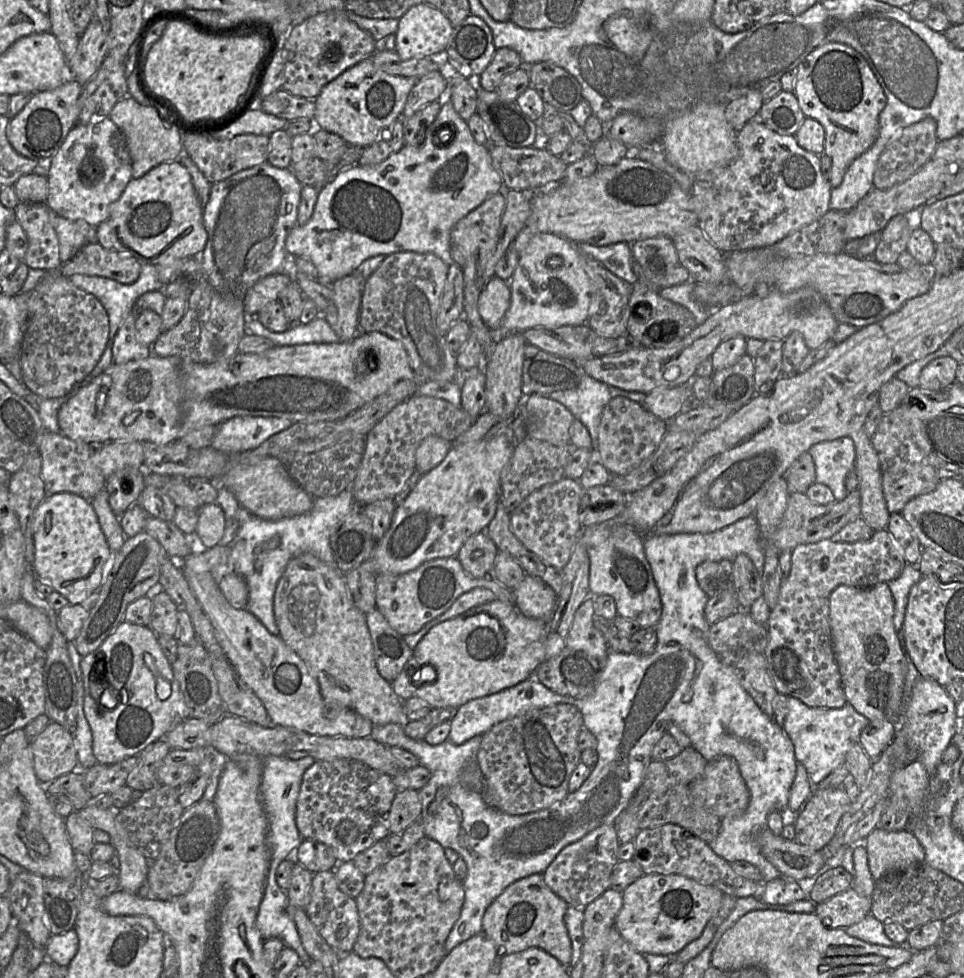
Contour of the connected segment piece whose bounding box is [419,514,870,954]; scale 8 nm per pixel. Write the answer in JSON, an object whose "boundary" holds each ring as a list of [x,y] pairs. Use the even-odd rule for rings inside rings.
{"boundary":[[[754,514],[712,533],[679,533],[644,537],[643,547],[662,605],[661,617],[655,626],[657,644],[652,654],[625,654],[610,650],[602,664],[602,672],[594,693],[583,699],[556,694],[534,676],[498,693],[468,701],[457,708],[455,715],[449,721],[450,732],[447,741],[460,745],[474,736],[482,736],[494,725],[529,710],[570,704],[581,712],[583,727],[596,737],[598,760],[591,768],[588,778],[575,792],[568,793],[562,801],[537,812],[514,816],[506,814],[488,806],[480,793],[462,790],[461,783],[450,786],[448,795],[439,803],[436,814],[422,812],[419,820],[422,822],[425,837],[438,842],[444,849],[455,850],[467,866],[467,874],[463,880],[464,903],[460,917],[445,941],[446,954],[482,932],[482,918],[486,909],[506,887],[530,875],[543,874],[564,847],[580,840],[602,825],[614,825],[641,786],[646,769],[653,760],[652,749],[667,732],[669,724],[678,725],[689,737],[691,746],[707,762],[720,756],[730,756],[736,760],[750,793],[749,806],[740,816],[726,816],[721,819],[719,833],[708,845],[716,855],[729,863],[746,861],[753,864],[761,872],[763,882],[766,882],[782,874],[761,853],[757,834],[768,828],[767,818],[771,812],[783,812],[787,808],[797,763],[805,767],[812,785],[818,785],[845,762],[846,754],[854,744],[860,742],[862,730],[870,723],[870,720],[857,712],[849,702],[841,708],[818,708],[809,707],[799,699],[788,696],[788,713],[784,725],[779,726],[773,718],[761,711],[733,671],[724,666],[711,649],[708,642],[711,625],[704,615],[704,608],[710,597],[697,582],[696,568],[705,561],[720,562],[727,559],[733,562],[739,554],[745,554],[752,560],[761,576],[764,571],[763,541]]]}

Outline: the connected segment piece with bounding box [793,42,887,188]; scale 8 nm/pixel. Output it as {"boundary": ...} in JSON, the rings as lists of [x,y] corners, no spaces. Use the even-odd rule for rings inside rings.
{"boundary":[[[828,42],[821,46],[816,47],[802,60],[802,62],[800,62],[797,65],[793,93],[795,94],[798,100],[799,106],[803,111],[803,113],[805,114],[805,116],[817,120],[824,128],[825,142],[824,142],[823,153],[829,156],[832,162],[831,177],[829,179],[829,182],[833,188],[837,187],[841,184],[845,171],[848,168],[848,166],[851,164],[851,162],[854,159],[856,159],[858,156],[860,156],[862,153],[864,153],[866,150],[868,150],[872,146],[872,144],[875,142],[878,136],[879,115],[882,112],[882,110],[885,108],[887,103],[887,98],[883,91],[883,88],[878,82],[875,74],[873,73],[867,61],[854,48],[840,42]]]}

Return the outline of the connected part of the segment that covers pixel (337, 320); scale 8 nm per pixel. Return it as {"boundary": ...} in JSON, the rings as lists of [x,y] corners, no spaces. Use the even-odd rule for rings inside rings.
{"boundary":[[[355,271],[330,284],[334,293],[333,304],[321,315],[341,342],[351,340],[359,332],[359,311],[365,282],[364,276]]]}

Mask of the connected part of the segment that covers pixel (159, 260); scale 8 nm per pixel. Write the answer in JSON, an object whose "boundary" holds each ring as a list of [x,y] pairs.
{"boundary":[[[179,161],[163,162],[149,170],[142,177],[137,179],[132,178],[119,199],[110,205],[109,216],[96,227],[96,231],[97,242],[104,248],[114,250],[122,254],[130,254],[140,262],[152,265],[171,265],[176,260],[193,257],[196,254],[203,252],[208,238],[207,231],[203,224],[203,207],[193,186],[191,175]]]}

